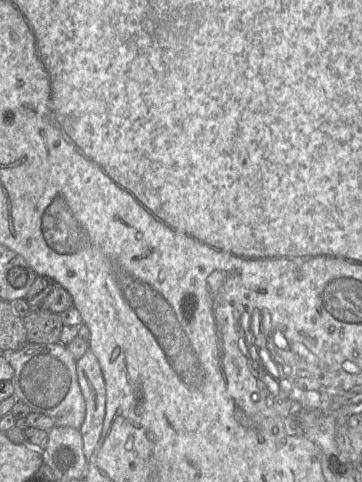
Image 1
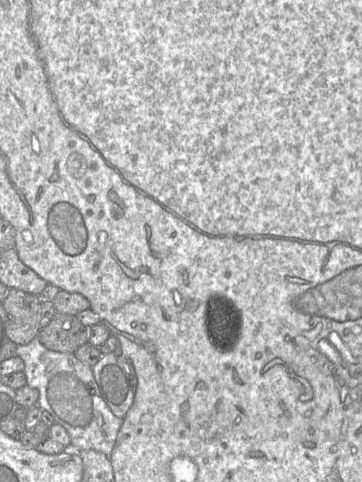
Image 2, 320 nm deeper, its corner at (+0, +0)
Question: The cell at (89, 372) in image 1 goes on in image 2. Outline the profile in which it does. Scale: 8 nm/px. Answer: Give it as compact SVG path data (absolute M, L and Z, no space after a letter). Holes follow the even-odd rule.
M108 353L92 367L102 398L123 419L131 408L137 388L137 377L131 362L121 353Z

